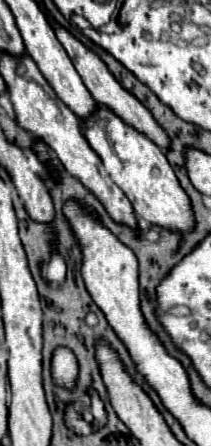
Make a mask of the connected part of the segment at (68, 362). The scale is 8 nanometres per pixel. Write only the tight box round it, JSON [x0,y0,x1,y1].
[52,347,78,389]

